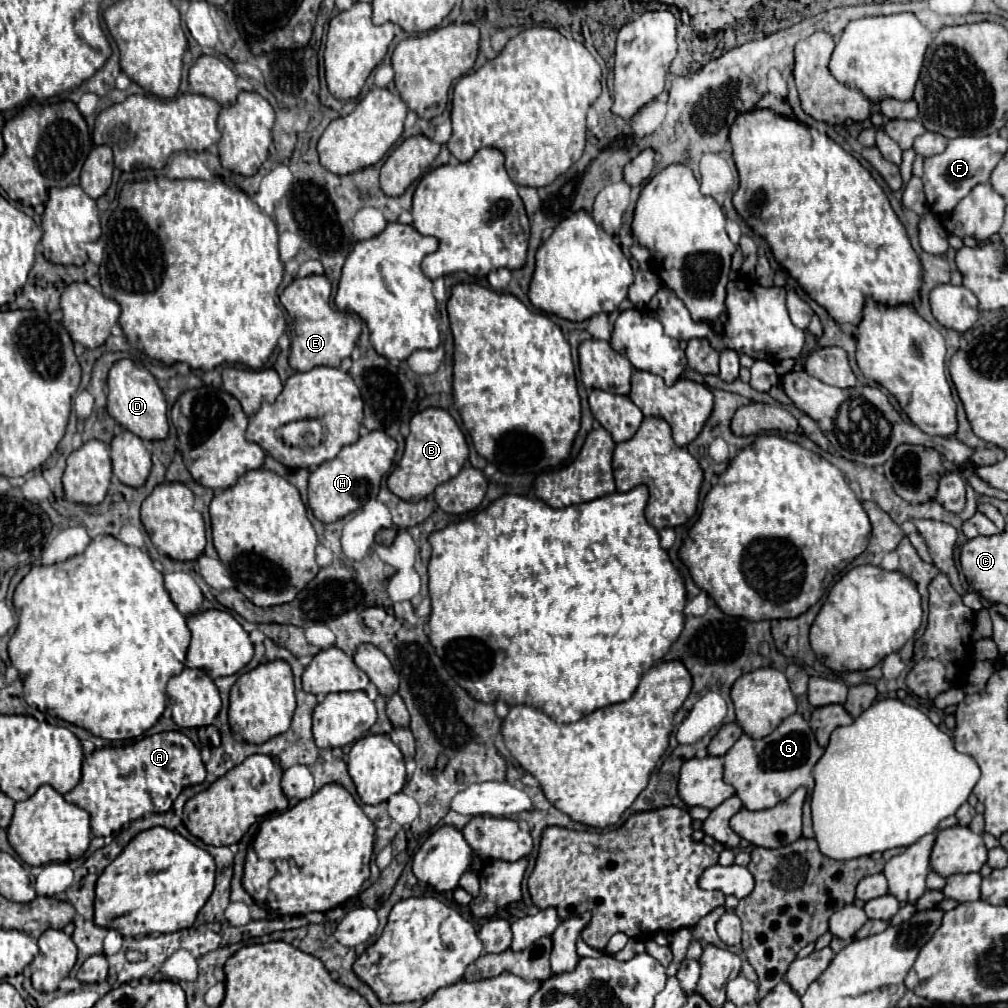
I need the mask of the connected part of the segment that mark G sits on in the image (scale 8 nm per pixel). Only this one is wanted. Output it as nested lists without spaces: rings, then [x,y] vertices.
[[[802,714],[788,716],[772,734],[756,740],[748,734],[724,754],[724,782],[736,788],[736,796],[742,800],[746,810],[758,812],[776,806],[786,800],[800,786],[814,786],[812,768],[824,754],[824,748],[818,746],[816,736],[810,724]]]

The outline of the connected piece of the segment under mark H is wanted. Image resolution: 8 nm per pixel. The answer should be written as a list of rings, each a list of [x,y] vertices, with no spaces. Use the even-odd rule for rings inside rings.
[[[374,430],[360,436],[356,444],[344,446],[334,460],[320,464],[310,474],[308,486],[308,506],[312,508],[314,516],[322,522],[336,522],[364,506],[368,500],[376,498],[380,492],[382,476],[390,474],[392,470],[396,448],[398,444],[394,438],[390,438],[382,430]]]

